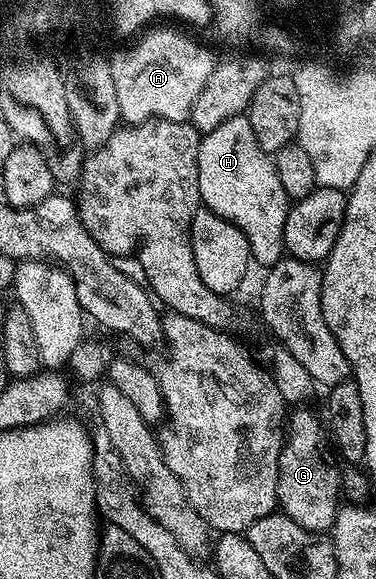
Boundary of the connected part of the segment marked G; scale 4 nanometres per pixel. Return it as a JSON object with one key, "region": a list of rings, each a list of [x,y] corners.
{"region":[[[306,407],[289,414],[285,428],[286,440],[282,443],[280,463],[278,464],[278,509],[285,513],[292,523],[300,523],[313,533],[329,534],[334,528],[334,520],[340,508],[342,478],[340,469],[326,458],[326,449],[322,446],[324,429]]]}

